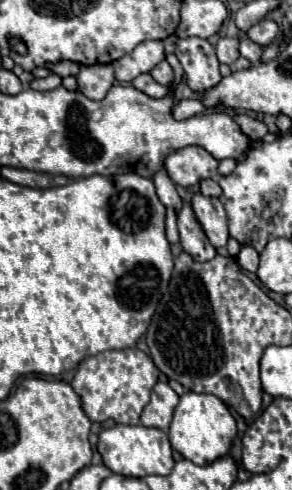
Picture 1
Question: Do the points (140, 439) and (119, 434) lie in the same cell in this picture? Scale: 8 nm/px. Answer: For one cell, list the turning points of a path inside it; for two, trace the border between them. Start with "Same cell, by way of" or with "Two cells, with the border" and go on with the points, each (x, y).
Same cell, by way of (140, 434), (132, 436), (122, 441)

